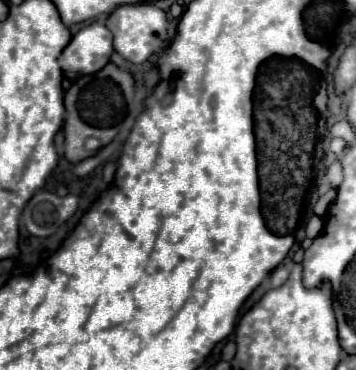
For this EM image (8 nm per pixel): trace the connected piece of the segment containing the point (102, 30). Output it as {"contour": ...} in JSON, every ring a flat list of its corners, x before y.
{"contour":[[92,22,78,30,62,50,62,72,70,82,76,82,80,76,102,70,110,62,112,52,110,30,100,22]]}

